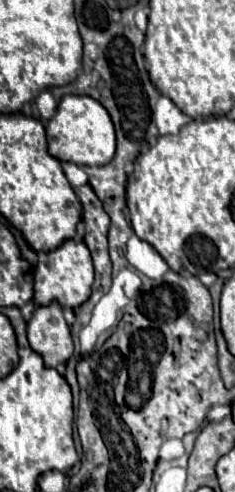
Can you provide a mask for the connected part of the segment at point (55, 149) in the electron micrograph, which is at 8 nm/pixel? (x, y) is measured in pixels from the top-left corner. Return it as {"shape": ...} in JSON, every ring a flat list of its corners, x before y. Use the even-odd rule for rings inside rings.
{"shape":[[65,95,57,107,57,113,47,123,49,153,59,161,71,161,77,165,105,165,115,155,115,127,107,109,87,95]]}

